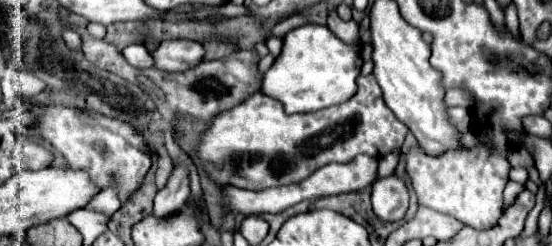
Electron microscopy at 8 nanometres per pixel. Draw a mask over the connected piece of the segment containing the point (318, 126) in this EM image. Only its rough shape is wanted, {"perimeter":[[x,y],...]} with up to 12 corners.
{"perimeter":[[374,75],[348,103],[286,115],[262,93],[202,137],[216,183],[300,183],[408,127]]}

